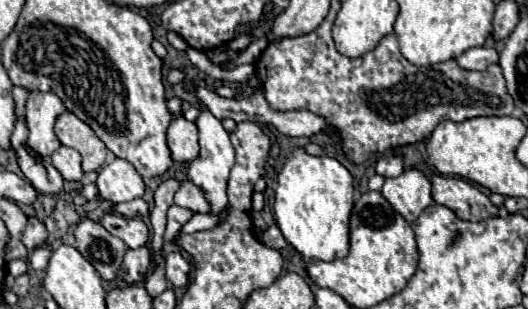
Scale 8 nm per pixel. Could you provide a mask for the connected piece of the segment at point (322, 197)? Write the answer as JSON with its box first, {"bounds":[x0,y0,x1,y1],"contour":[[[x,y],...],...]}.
{"bounds":[275,147,353,261],"contour":[[[303,147],[291,151],[277,175],[275,189],[275,221],[303,259],[333,261],[347,255],[349,249],[349,215],[353,209],[353,177],[337,161],[327,155],[313,157]]]}

